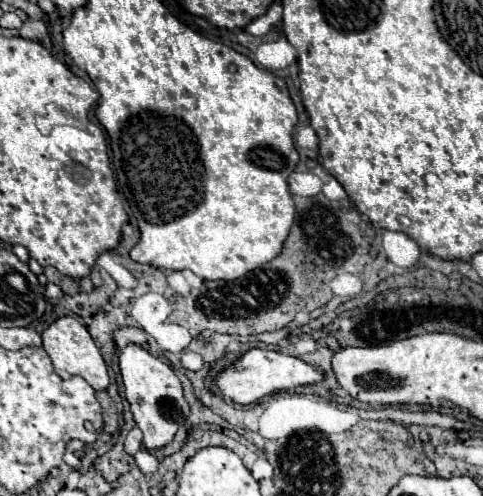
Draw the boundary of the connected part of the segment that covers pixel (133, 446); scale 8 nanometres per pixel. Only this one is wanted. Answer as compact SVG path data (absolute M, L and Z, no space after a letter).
M132 427L124 439L124 449L126 449L126 453L134 455L140 447L142 447L142 431L138 427Z

